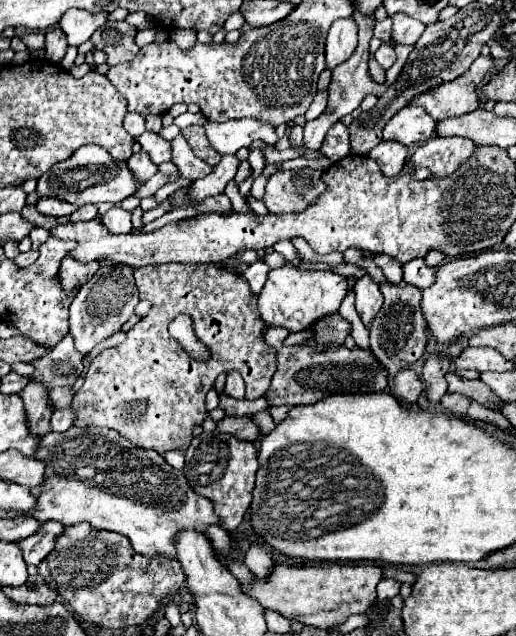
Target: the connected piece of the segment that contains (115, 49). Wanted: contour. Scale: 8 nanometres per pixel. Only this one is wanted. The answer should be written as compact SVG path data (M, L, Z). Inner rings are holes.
M108 21L90 37L90 41L94 43L94 49L100 49L108 55L108 65L118 65L136 57L138 47L134 45L134 35L136 29L126 21Z

